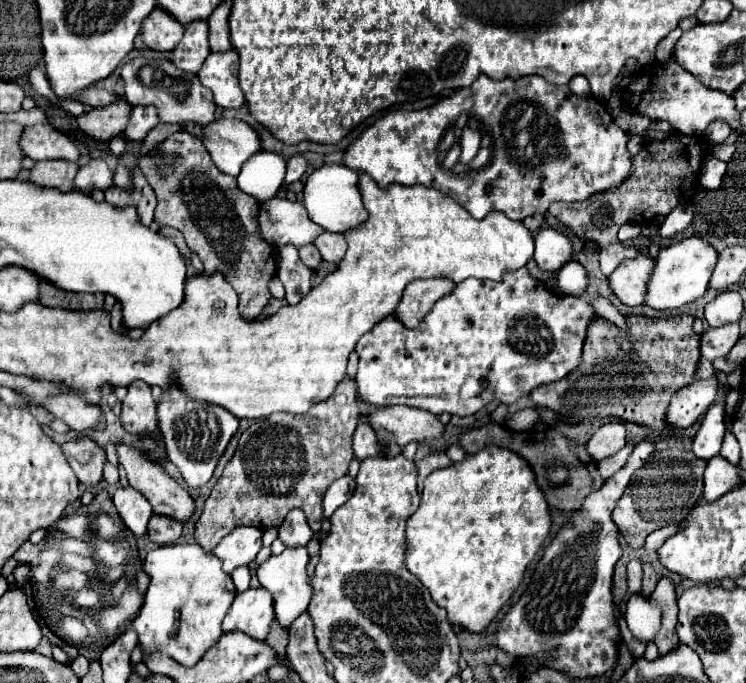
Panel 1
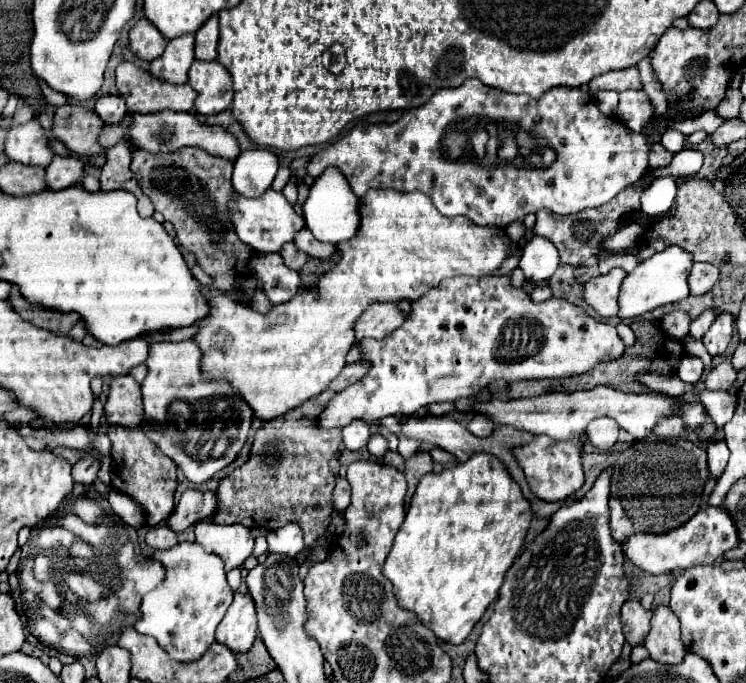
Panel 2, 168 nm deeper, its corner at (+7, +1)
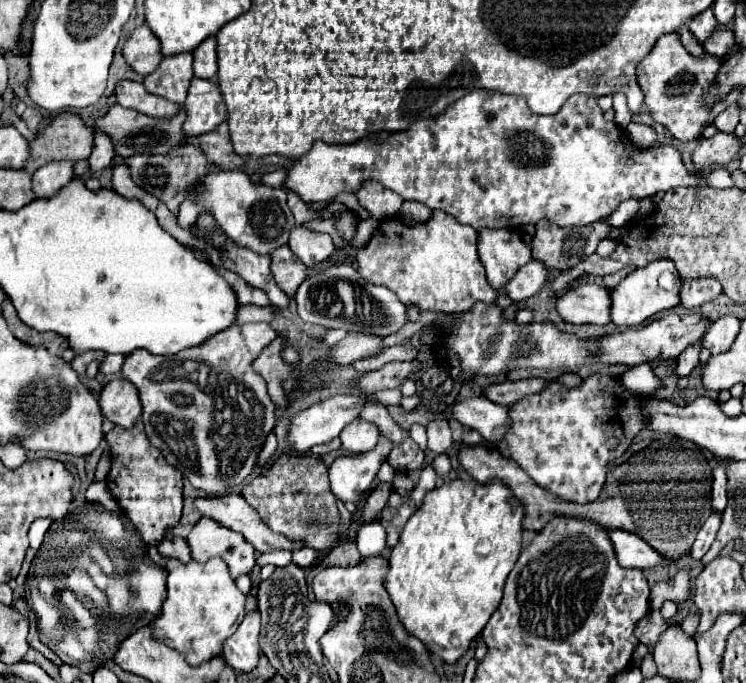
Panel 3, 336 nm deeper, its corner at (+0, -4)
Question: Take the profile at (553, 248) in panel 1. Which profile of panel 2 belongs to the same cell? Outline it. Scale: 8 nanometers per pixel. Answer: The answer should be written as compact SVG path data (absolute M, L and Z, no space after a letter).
M532 236L522 248L522 258L520 258L520 268L526 276L526 280L532 282L544 282L548 280L560 264L560 254L548 238Z

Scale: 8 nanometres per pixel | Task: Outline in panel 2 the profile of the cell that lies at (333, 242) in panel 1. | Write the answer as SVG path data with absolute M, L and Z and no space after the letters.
M302 228L302 230L296 234L294 244L298 246L298 250L302 250L304 254L308 254L308 256L312 256L312 258L330 258L332 252L336 250L334 244L318 242L308 228Z

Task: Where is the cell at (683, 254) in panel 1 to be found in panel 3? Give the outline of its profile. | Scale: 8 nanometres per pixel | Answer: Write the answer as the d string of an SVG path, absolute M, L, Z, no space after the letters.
M659 259L631 271L615 289L611 289L611 323L637 327L655 313L679 305L679 287L681 277L669 259Z

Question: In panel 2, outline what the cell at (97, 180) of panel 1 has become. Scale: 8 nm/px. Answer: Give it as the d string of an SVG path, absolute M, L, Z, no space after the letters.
M56 156L46 168L46 182L50 190L62 190L74 186L82 180L86 172L86 162L74 156Z

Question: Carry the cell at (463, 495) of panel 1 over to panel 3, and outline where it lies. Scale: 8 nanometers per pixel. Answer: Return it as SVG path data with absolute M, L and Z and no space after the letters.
M455 479L429 491L423 505L411 515L401 531L399 543L389 553L389 571L385 589L397 609L397 617L411 637L417 637L443 663L457 659L471 647L471 641L483 631L503 597L503 585L521 553L523 507L499 481L479 485L475 481Z

